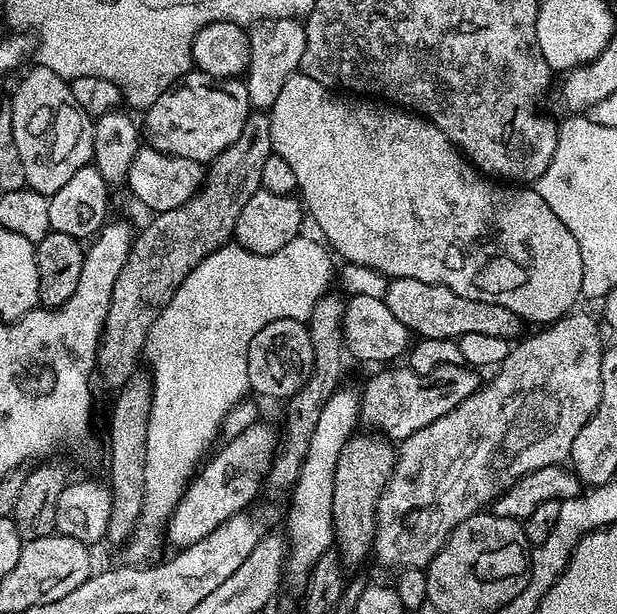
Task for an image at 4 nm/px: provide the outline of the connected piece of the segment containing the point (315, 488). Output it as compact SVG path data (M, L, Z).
M339 388L320 408L320 417L308 443L308 456L300 468L300 476L292 487L290 511L285 511L285 537L288 539L288 553L285 558L285 573L299 580L305 579L310 569L335 545L334 525L332 524L332 484L336 480L336 460L348 439L354 436L359 427L361 393L357 389Z

